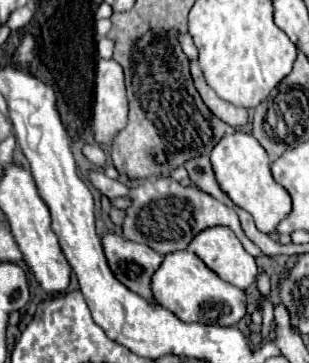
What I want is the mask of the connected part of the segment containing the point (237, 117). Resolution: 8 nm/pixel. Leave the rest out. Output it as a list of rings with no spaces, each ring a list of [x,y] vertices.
[[[191,60],[191,76],[193,76],[193,82],[195,82],[195,88],[197,92],[201,94],[205,106],[223,122],[227,122],[229,126],[233,128],[239,128],[239,126],[245,126],[247,124],[247,110],[245,108],[239,108],[239,106],[233,106],[231,102],[225,102],[221,100],[213,88],[207,86],[205,78],[203,78],[203,72],[197,64],[197,60]]]

